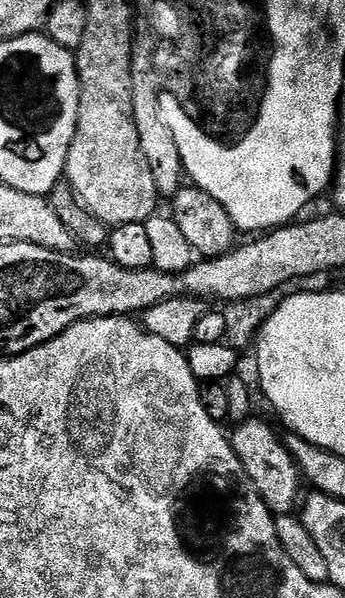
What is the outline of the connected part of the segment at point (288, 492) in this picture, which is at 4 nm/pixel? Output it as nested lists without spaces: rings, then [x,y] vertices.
[[[259,417],[237,423],[231,430],[230,442],[234,453],[238,461],[242,461],[242,469],[246,469],[254,489],[258,489],[262,501],[272,510],[273,516],[293,514],[302,495],[302,476],[294,457],[288,452],[285,440],[279,439],[271,425]]]

